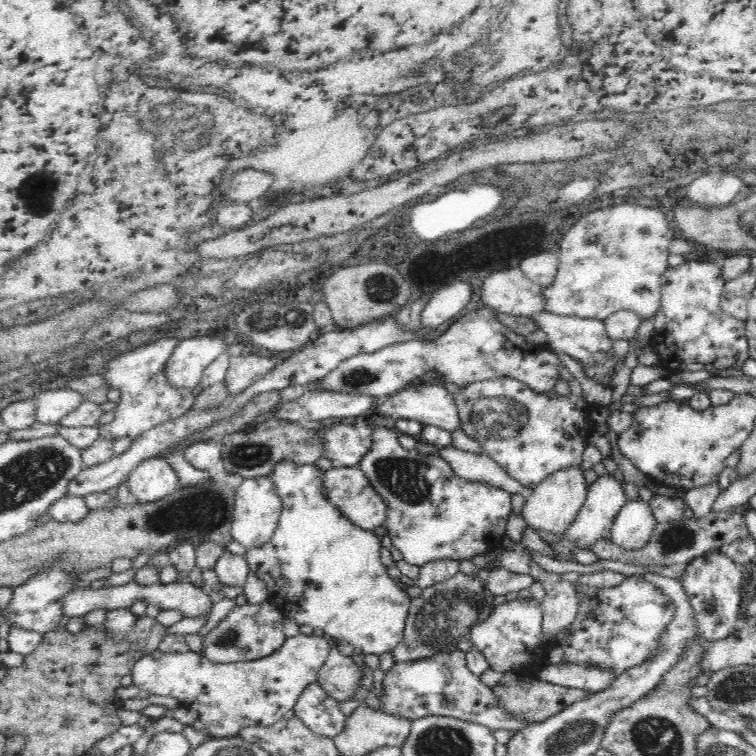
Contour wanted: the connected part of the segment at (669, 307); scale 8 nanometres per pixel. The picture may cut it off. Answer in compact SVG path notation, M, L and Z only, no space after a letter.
M691 261L672 268L662 278L660 308L655 316L655 333L648 344L657 352L659 365L669 373L708 370L718 375L726 368L742 368L749 356L749 342L746 336L745 322L730 317L722 311L720 302L724 288L723 266L721 262Z

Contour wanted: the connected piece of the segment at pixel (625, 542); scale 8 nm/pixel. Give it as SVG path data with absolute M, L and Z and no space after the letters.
M640 498L626 501L626 504L622 506L621 511L616 515L613 525L611 526L612 536L610 536L610 540L620 548L630 550L642 548L652 540L652 534L654 534L654 530L656 530L656 523L658 522L649 507L649 502L642 501Z

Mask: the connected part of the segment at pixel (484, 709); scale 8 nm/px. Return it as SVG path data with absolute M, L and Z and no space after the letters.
M454 648L425 659L399 662L392 665L383 677L381 712L408 720L424 716L450 716L473 724L480 724L494 732L497 729L520 731L532 723L510 717L502 707L493 689L480 681L467 665L465 652Z

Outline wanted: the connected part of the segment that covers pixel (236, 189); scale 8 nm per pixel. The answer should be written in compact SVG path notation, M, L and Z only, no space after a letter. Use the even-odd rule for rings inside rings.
M248 168L234 174L232 184L228 188L228 196L236 202L250 202L250 200L262 198L262 194L270 188L270 184L272 184L270 174Z

